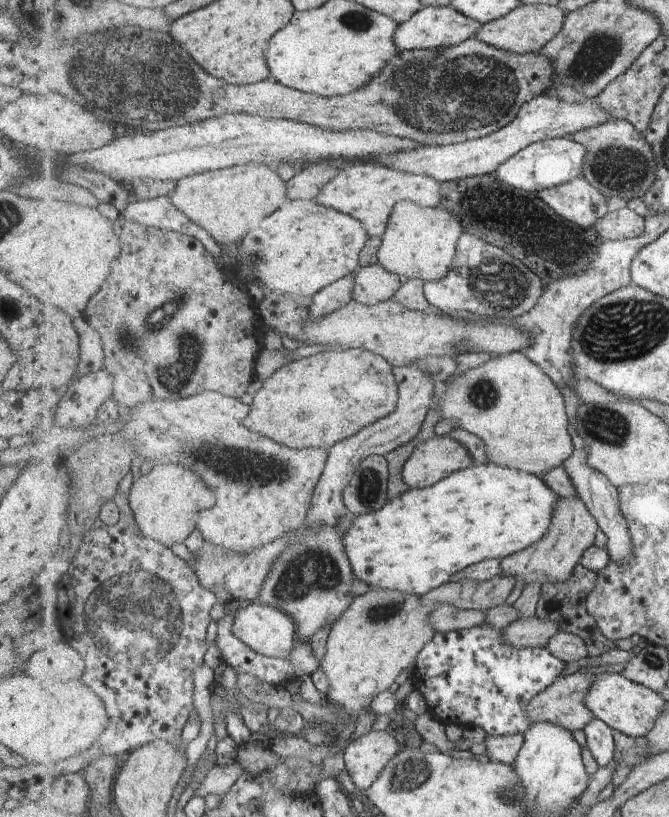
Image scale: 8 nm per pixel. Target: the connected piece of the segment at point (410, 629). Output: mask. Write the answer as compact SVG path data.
M371 588L354 599L353 604L331 626L321 668L329 680L328 696L348 714L370 709L378 694L388 691L398 678L415 665L419 653L437 634L431 614L434 607L426 606L422 597L391 589Z

